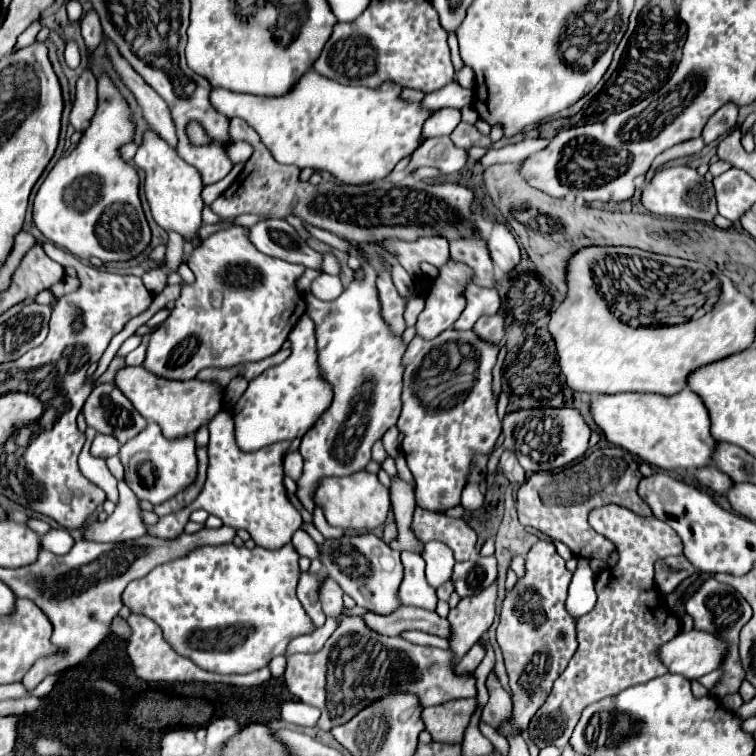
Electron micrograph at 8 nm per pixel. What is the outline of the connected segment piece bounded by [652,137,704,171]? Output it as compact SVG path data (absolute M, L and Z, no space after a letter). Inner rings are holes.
M698 137L698 139L690 139L690 141L684 141L684 143L678 143L678 145L666 149L666 151L662 151L662 153L654 159L654 163L652 163L652 171L656 171L658 167L662 167L662 165L664 165L666 161L670 161L670 159L678 159L678 157L686 157L686 155L700 153L702 147L704 147L702 137Z

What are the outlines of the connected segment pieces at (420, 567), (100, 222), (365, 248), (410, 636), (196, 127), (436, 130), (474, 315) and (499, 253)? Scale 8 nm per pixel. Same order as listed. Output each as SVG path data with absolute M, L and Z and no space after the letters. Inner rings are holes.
M403 551L400 557L404 565L404 579L398 591L400 603L434 611L438 599L436 599L436 591L426 581L425 561L419 554L409 551Z
M102 75L98 79L98 109L90 123L90 127L84 131L80 143L76 149L62 157L44 183L40 185L36 199L34 199L34 223L42 231L46 239L50 239L54 245L70 251L78 259L92 259L98 257L100 261L130 261L138 257L148 245L150 245L150 227L146 223L140 197L138 197L138 173L134 167L126 165L120 155L118 147L124 143L130 143L134 135L134 125L130 121L130 107L120 97L116 85Z
M356 243L356 251L360 253L360 269L362 269L362 279L354 279L338 299L334 301L320 301L316 299L312 293L306 295L306 303L308 303L308 315L316 325L316 339L318 339L318 363L322 369L322 375L332 383L334 387L334 401L330 405L330 409L316 421L316 425L308 431L308 435L302 437L300 443L300 455L304 459L304 469L302 469L302 477L296 481L296 495L302 501L302 505L313 514L314 504L314 487L320 483L320 479L324 477L348 477L356 471L362 471L366 467L366 463L370 461L370 449L372 445L398 421L400 409L402 409L402 375L404 375L404 365L402 365L402 357L406 351L406 343L402 341L400 335L394 335L392 329L384 323L382 315L380 315L380 299L378 299L378 289L376 289L376 279L382 271L386 271L390 267L390 253L378 243ZM362 389L372 391L372 403L366 407L364 415L366 415L366 431L362 435L362 439L358 441L358 445L354 447L354 433L350 433L352 425L348 427L346 421L352 415L354 409L354 393L360 393Z
M402 631L400 637L404 637L404 639L410 641L410 643L416 643L416 645L432 645L432 647L448 649L446 639L442 639L442 637L438 637L438 635L424 633L424 631Z
M196 121L188 123L186 135L188 135L188 139L190 139L192 145L208 145L208 143L210 143L210 139L208 139L204 127L200 127L200 123L196 123Z
M438 109L432 119L424 123L424 137L442 137L450 135L460 123L460 111L456 109Z
M468 285L466 287L466 309L460 315L460 319L454 323L454 329L458 331L468 331L474 327L476 319L484 317L484 315L494 315L500 309L500 299L496 289L486 289L486 287L478 287L478 285Z
M494 221L492 231L488 235L488 249L494 251L492 261L504 273L510 273L520 263L520 247L508 223Z

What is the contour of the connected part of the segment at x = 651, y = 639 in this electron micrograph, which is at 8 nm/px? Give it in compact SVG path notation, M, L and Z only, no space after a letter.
M612 503L602 505L598 509L592 509L592 513L588 515L588 523L592 525L592 529L596 533L604 535L606 539L610 539L616 545L620 561L614 569L602 571L596 577L598 601L590 613L576 619L576 623L578 623L578 627L576 627L578 629L578 649L576 649L574 657L570 659L566 671L556 679L554 689L548 695L546 703L536 711L536 715L530 721L528 735L540 749L544 745L556 745L562 749L562 745L566 743L566 739L570 739L570 735L574 731L574 725L578 721L578 713L582 713L582 709L586 705L590 705L598 699L604 699L604 697L614 697L632 685L640 685L640 683L646 683L654 677L668 673L668 669L656 657L656 649L680 633L680 621L668 611L666 603L660 599L658 591L654 589L654 563L656 563L656 559L668 557L668 555L682 555L682 541L676 535L676 531L672 531L664 521L660 521L656 517L642 517L642 515L636 515L634 511L628 511L626 507L612 505Z

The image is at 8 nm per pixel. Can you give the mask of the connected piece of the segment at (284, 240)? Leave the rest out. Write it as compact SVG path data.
M266 219L250 227L252 245L264 255L284 259L288 263L302 263L304 267L320 269L322 255L308 247L304 239L284 219Z

